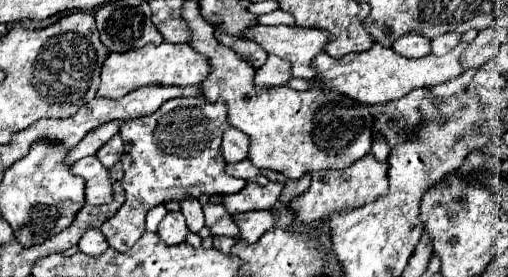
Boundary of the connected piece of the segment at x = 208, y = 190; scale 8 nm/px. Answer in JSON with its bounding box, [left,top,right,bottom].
[101,98,247,252]

